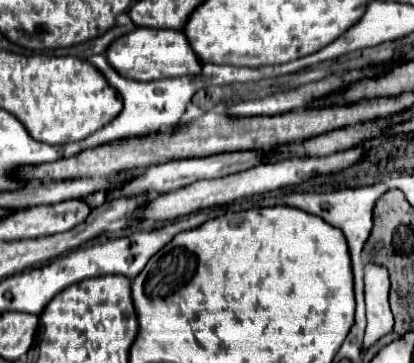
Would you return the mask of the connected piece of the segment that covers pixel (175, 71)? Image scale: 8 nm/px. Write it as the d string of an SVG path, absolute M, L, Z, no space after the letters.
M134 29L126 33L126 37L118 37L110 49L106 49L106 59L122 77L130 77L134 81L156 81L164 77L182 77L200 73L202 63L190 49L182 31L156 31L156 29Z

